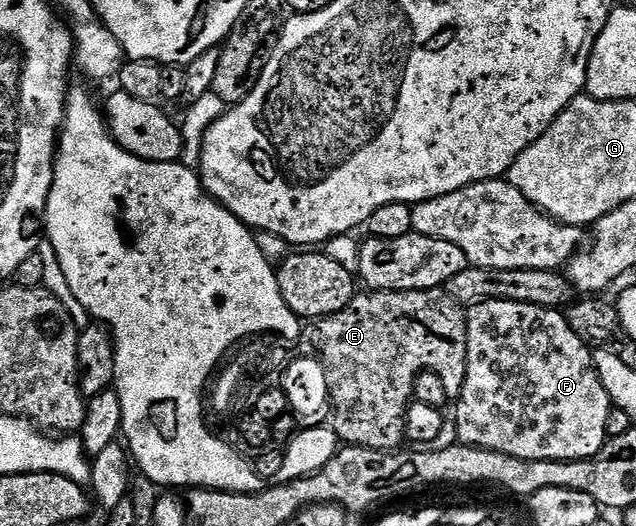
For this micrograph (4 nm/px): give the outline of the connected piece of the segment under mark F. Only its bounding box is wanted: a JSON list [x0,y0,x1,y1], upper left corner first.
[457,299,615,461]

